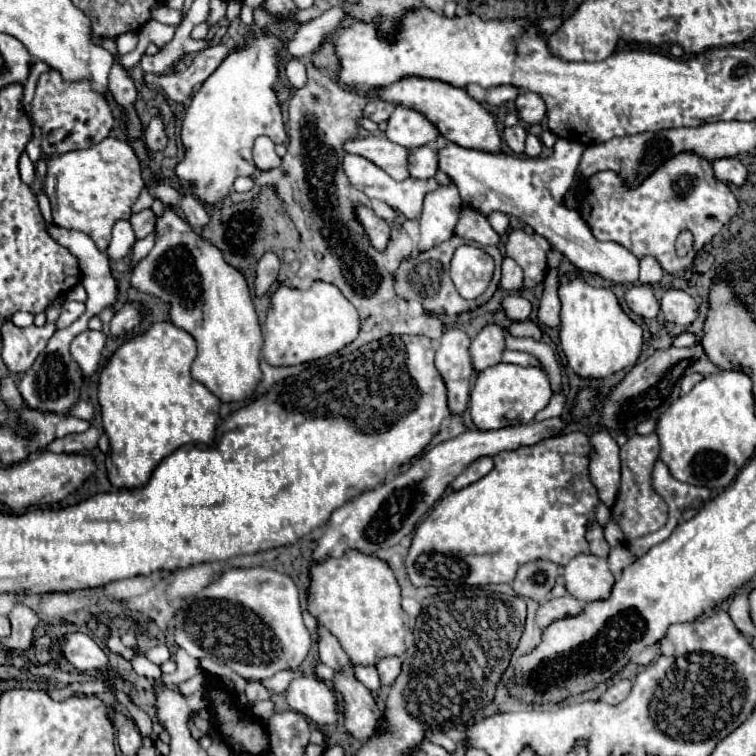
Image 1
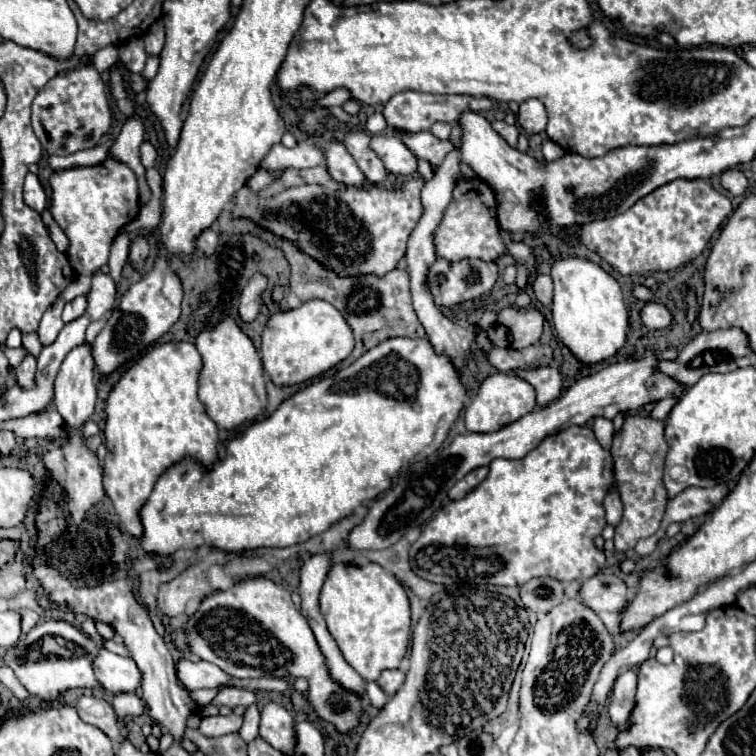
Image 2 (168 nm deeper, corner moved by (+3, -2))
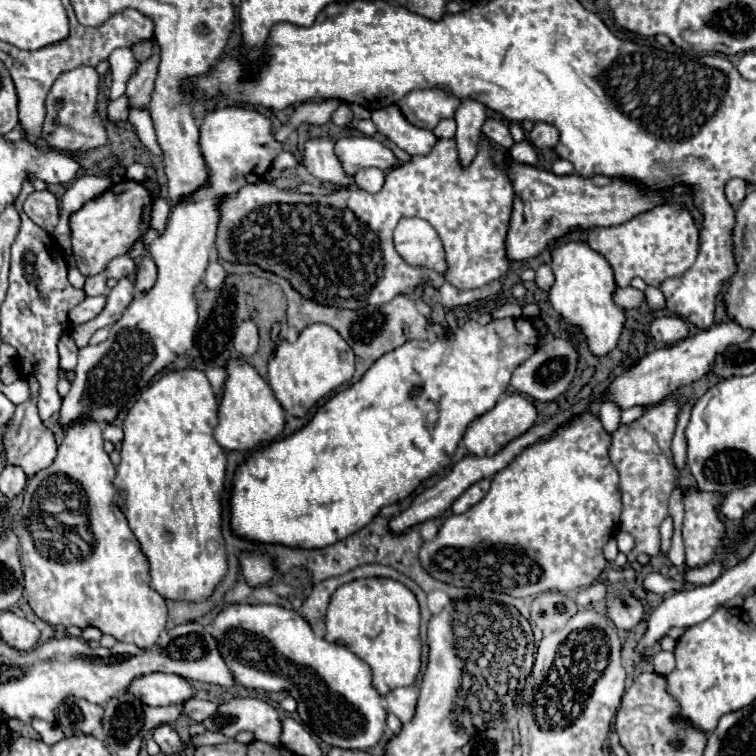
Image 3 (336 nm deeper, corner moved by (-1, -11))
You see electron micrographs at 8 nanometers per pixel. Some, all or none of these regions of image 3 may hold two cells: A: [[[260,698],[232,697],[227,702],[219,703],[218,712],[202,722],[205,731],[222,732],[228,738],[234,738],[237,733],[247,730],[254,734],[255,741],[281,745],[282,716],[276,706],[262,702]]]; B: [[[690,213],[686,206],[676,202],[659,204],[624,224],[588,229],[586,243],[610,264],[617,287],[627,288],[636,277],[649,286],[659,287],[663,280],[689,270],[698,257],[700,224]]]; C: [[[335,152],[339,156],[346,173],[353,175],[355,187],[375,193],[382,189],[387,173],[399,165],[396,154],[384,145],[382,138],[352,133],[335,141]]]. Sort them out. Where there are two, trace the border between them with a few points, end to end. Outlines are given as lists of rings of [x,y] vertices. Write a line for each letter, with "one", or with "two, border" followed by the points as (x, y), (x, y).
A: one
B: one
C: two, border (386, 173), (379, 167), (368, 166), (362, 167), (353, 175)

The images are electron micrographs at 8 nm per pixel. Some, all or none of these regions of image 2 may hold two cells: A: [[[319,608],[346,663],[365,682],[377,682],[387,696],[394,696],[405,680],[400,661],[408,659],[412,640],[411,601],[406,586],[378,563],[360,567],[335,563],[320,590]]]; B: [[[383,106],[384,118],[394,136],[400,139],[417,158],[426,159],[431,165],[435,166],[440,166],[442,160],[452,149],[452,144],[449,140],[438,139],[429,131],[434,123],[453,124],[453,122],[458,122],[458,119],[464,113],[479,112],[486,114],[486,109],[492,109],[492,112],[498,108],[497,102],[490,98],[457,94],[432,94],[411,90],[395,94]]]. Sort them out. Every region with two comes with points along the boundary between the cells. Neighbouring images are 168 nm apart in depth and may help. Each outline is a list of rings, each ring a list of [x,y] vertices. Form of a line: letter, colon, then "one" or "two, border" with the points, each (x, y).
A: two, border (401, 668), (385, 669), (378, 676), (377, 681)
B: two, border (428, 130), (418, 130), (416, 132), (408, 130), (393, 131)

